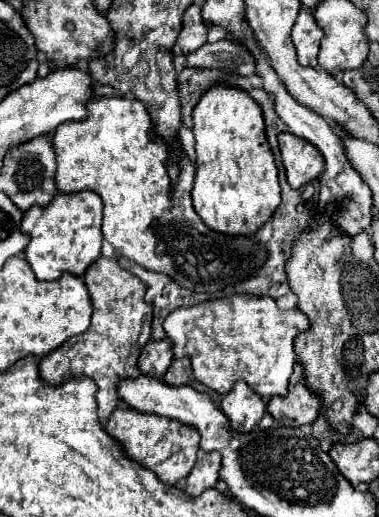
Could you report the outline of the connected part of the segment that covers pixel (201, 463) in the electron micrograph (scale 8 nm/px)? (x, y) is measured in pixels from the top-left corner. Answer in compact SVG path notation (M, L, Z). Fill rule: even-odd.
M203 452L197 458L195 468L187 476L183 492L189 496L199 496L207 488L215 488L219 480L219 464L221 464L219 452Z

